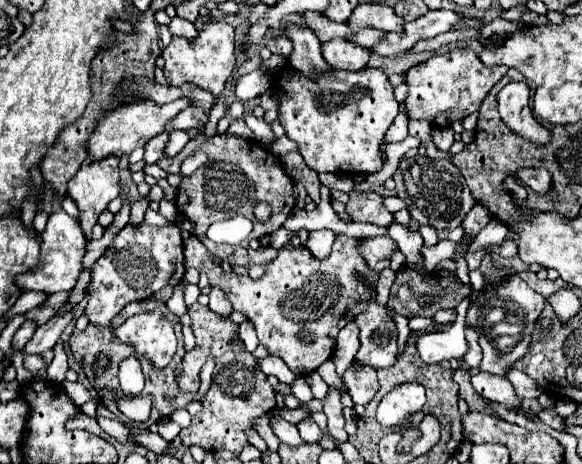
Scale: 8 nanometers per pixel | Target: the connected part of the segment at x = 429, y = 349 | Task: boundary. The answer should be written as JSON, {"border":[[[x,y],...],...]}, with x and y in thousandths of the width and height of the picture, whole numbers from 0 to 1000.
{"border":[[[802,644],[785,662],[785,688],[775,709],[758,718],[734,718],[713,735],[720,769],[730,782],[758,782],[765,774],[792,774],[802,761],[802,735],[796,726],[796,692],[802,670]]]}

